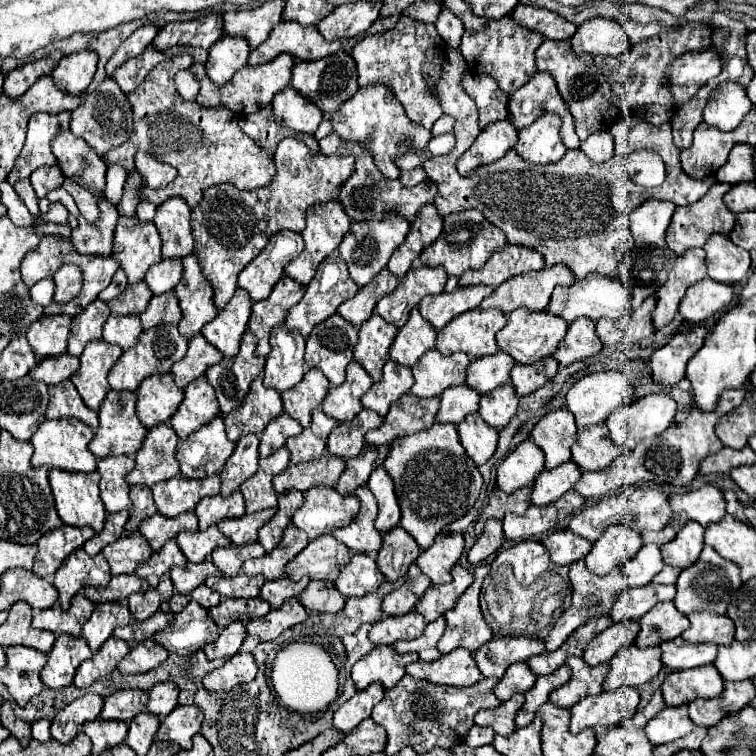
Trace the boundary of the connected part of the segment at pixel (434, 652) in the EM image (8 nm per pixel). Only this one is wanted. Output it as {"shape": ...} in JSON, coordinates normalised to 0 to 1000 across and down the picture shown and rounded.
{"shape":[[[579,816],[577,821],[563,827],[561,837],[553,845],[548,845],[548,848],[526,848],[526,851],[521,851],[521,858],[526,864],[553,864],[558,874],[579,874],[585,864],[579,861],[577,851],[585,843],[587,832],[590,832],[590,819]]]}

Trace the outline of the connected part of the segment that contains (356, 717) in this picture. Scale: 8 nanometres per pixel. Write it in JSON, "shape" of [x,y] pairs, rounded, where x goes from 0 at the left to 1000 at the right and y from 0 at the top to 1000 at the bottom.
{"shape":[[[489,906],[489,911],[474,914],[466,925],[460,925],[444,943],[442,943],[442,962],[452,970],[463,970],[476,954],[487,951],[495,933],[500,933],[508,922],[505,906]]]}

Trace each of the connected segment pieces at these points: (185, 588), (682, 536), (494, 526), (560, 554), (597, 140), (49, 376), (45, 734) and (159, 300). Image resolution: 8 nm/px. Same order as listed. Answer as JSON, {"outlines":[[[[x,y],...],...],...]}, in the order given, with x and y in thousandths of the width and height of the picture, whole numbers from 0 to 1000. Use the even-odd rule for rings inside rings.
{"outlines":[[[[272,739],[267,745],[249,745],[243,753],[238,753],[238,750],[225,753],[225,763],[228,763],[235,784],[251,784],[262,774],[267,774],[270,766],[278,761],[286,761],[286,763],[294,761],[291,753],[278,739]]],[[[910,689],[894,708],[892,716],[876,724],[876,739],[878,745],[894,747],[894,750],[913,750],[926,734],[931,724],[931,697],[921,689]]],[[[648,687],[640,697],[640,705],[630,713],[627,724],[619,729],[619,745],[622,747],[635,747],[643,742],[648,734],[659,731],[661,721],[667,718],[667,702],[664,702],[664,689],[661,687]]],[[[751,700],[728,705],[720,713],[720,721],[728,729],[730,742],[738,747],[757,747],[757,745],[772,739],[778,734],[778,729],[783,726],[783,718],[778,713],[759,708]]],[[[794,173],[780,179],[767,189],[767,197],[788,216],[799,216],[812,205],[812,181],[804,173]]],[[[85,467],[82,472],[63,472],[56,475],[42,491],[40,499],[45,504],[58,504],[61,509],[77,509],[79,504],[87,504],[95,499],[95,493],[103,488],[103,475]]],[[[53,951],[42,956],[42,975],[48,980],[63,980],[66,978],[66,951]]],[[[230,385],[220,390],[204,390],[196,409],[185,417],[188,433],[201,435],[206,430],[235,430],[241,422],[241,409]]]]}

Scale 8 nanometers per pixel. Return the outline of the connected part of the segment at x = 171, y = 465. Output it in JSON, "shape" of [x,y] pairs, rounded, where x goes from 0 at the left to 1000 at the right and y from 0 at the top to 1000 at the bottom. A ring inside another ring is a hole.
{"shape":[[[209,562],[193,575],[190,591],[180,599],[180,618],[167,631],[172,642],[201,644],[238,628],[238,612],[233,607],[235,575],[230,567],[225,562]]]}

